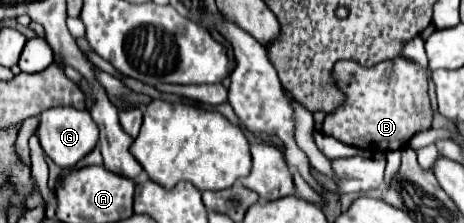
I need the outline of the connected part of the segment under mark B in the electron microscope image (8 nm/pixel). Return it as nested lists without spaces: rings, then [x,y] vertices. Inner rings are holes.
[[[407,58],[383,60],[371,68],[353,60],[341,60],[333,66],[333,80],[345,100],[325,116],[321,132],[343,144],[385,154],[405,148],[415,134],[431,128],[433,110],[427,94],[427,74]],[[337,72],[343,74],[337,78]]]

